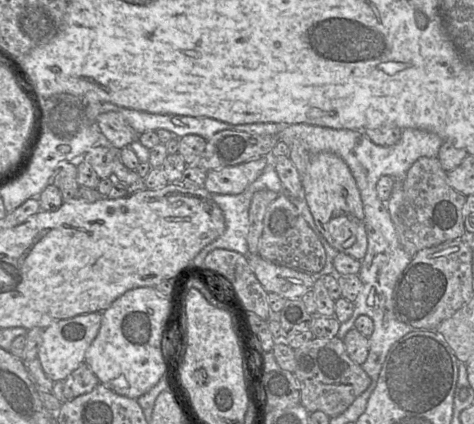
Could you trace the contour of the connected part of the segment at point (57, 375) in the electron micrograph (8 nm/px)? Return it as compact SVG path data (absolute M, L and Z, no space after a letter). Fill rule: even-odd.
M102 312L82 314L57 321L43 331L42 343L38 351L39 360L45 375L53 382L64 381L85 361L85 354L98 334Z

